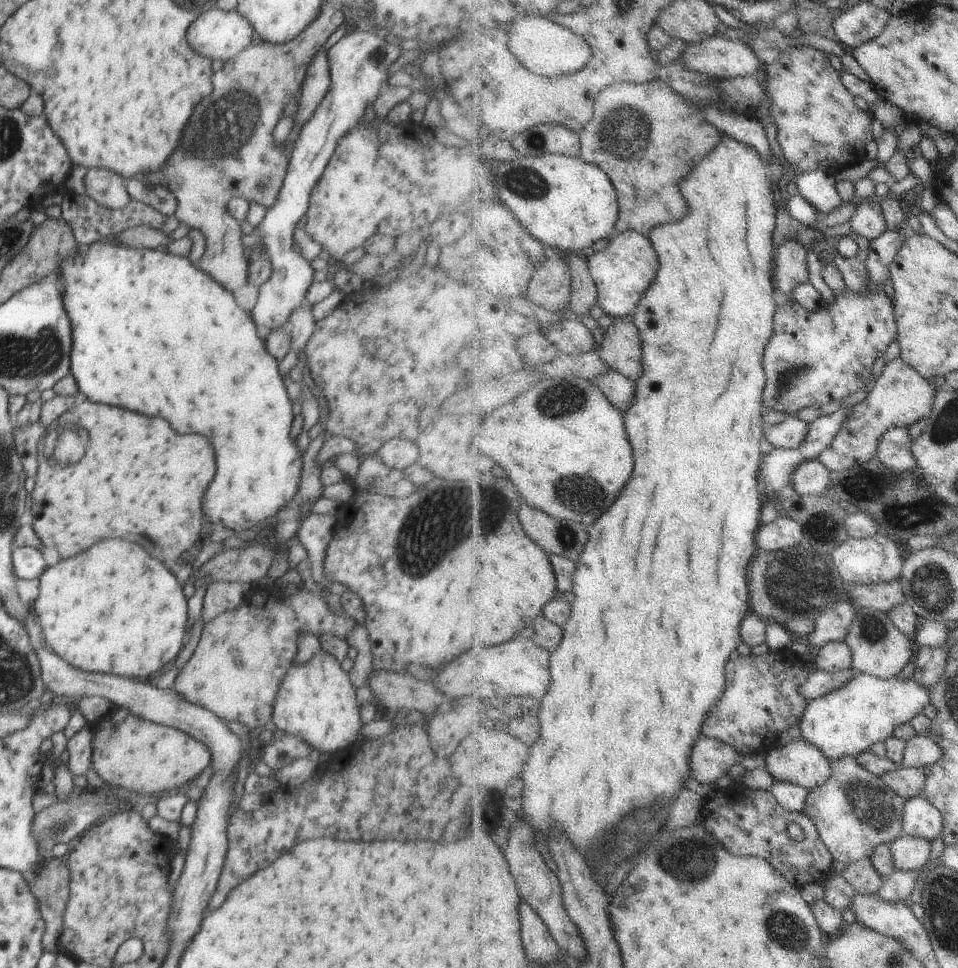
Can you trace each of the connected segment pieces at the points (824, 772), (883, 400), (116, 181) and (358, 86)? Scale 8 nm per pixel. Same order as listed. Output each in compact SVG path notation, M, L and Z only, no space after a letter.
M804 736L793 740L784 747L772 749L766 756L766 763L766 767L774 779L785 783L799 784L809 791L826 784L833 775L833 762L818 746L808 742Z
M902 357L888 363L876 383L876 388L864 402L851 410L836 440L822 454L820 460L832 471L838 472L872 462L879 455L881 442L886 434L892 428L912 428L914 422L928 419L933 412L936 398L936 388L928 379L922 378L914 365L908 364Z
M88 169L84 176L85 194L106 208L124 209L131 201L126 180L106 169Z
M358 28L352 34L340 32L328 45L327 61L332 82L328 96L302 128L289 158L276 203L267 209L255 228L272 263L272 274L259 286L257 302L250 312L255 325L263 334L281 329L306 300L307 290L314 282L314 270L304 254L294 249L294 230L306 219L312 189L324 172L338 138L362 122L366 106L373 103L389 86L388 79L391 76L387 70L400 57L404 57L404 54L396 45L380 40L374 33L360 32Z

